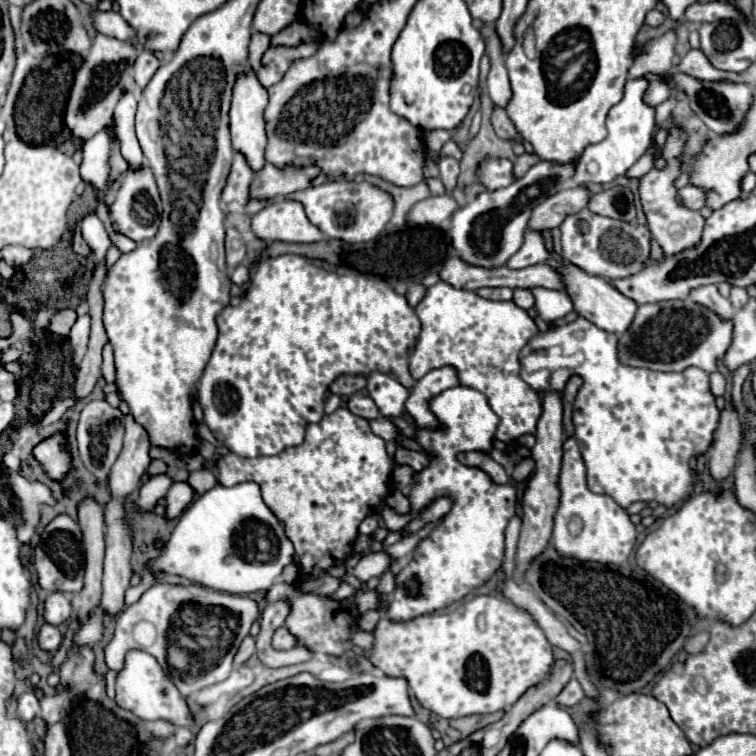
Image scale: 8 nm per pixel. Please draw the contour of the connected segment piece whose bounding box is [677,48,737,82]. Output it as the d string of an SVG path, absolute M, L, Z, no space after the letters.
M693 48L679 60L677 70L701 80L731 80L731 82L737 80L735 72L717 70L701 50L693 50Z

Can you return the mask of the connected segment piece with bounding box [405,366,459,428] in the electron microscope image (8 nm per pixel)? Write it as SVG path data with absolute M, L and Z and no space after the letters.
M443 366L443 368L431 370L423 378L419 378L415 382L415 386L409 390L405 410L413 416L413 420L419 428L439 428L433 412L429 410L429 400L457 384L459 384L459 378L457 378L457 370L453 366Z

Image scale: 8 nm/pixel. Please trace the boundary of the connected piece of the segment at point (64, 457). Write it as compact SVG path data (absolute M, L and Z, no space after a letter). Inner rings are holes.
M55 432L49 438L41 440L33 448L33 458L39 462L39 466L45 470L45 474L55 480L63 482L71 470L73 456L67 446L67 432Z

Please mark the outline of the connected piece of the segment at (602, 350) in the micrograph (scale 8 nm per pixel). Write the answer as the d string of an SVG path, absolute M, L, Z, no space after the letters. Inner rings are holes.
M581 318L581 322L577 320L575 324L551 328L535 336L527 344L527 348L533 352L541 352L549 346L561 346L561 348L565 346L567 352L571 354L581 350L585 356L579 370L583 386L575 398L573 426L575 426L575 440L579 444L581 456L585 458L589 488L597 494L611 496L623 508L627 508L633 502L649 502L649 500L665 508L671 508L677 502L685 500L695 490L695 478L691 476L689 470L689 458L709 450L713 432L719 422L719 408L715 406L715 398L709 390L709 374L701 368L687 368L683 372L669 372L669 374L629 368L621 364L617 358L617 336L613 332L593 326L585 318Z

